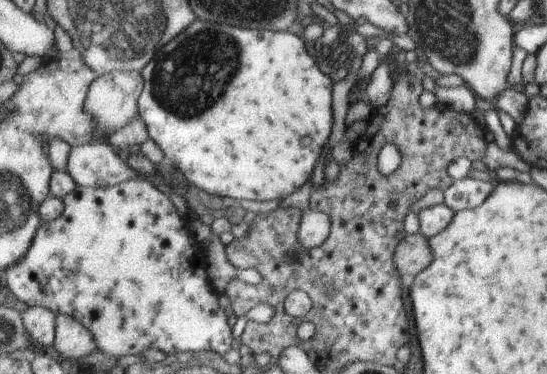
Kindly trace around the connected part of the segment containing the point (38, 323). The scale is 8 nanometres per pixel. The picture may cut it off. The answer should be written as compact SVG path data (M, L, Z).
M28 306L22 315L34 345L38 349L53 349L58 315L51 309L42 306Z

